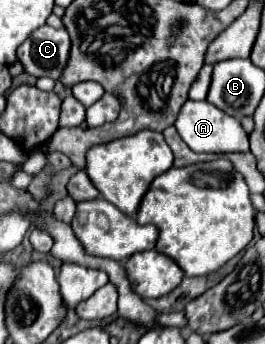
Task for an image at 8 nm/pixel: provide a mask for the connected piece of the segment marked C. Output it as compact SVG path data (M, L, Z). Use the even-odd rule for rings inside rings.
M44 25L32 31L16 53L28 75L58 79L68 61L70 37L66 29Z

